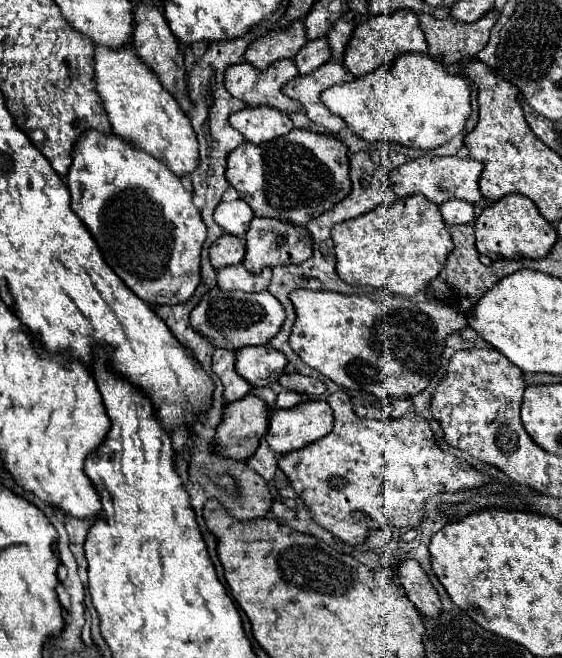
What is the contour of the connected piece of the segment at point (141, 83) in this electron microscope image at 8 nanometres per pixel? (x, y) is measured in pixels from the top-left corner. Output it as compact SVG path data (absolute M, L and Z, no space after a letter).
M95 45L95 89L109 115L113 131L141 147L145 153L163 161L175 175L191 173L199 163L197 139L191 123L173 95L163 89L151 67L147 67L133 51L131 45L119 49Z

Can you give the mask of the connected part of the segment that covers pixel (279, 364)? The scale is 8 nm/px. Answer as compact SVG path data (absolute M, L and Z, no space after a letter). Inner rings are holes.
M271 345L243 347L243 351L237 351L235 361L235 371L253 387L273 385L287 365L287 359Z

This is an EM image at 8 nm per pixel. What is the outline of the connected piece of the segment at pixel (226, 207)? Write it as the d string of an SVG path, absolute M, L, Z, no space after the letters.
M235 199L235 201L229 201L229 203L223 201L223 203L217 205L213 219L227 233L231 233L235 237L245 237L249 221L253 219L253 211L243 199Z

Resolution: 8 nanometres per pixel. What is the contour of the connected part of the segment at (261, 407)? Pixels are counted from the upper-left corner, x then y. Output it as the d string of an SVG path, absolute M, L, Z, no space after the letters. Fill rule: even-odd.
M251 393L229 403L215 433L219 455L247 461L257 451L259 437L267 431L267 417L269 409L265 401Z

